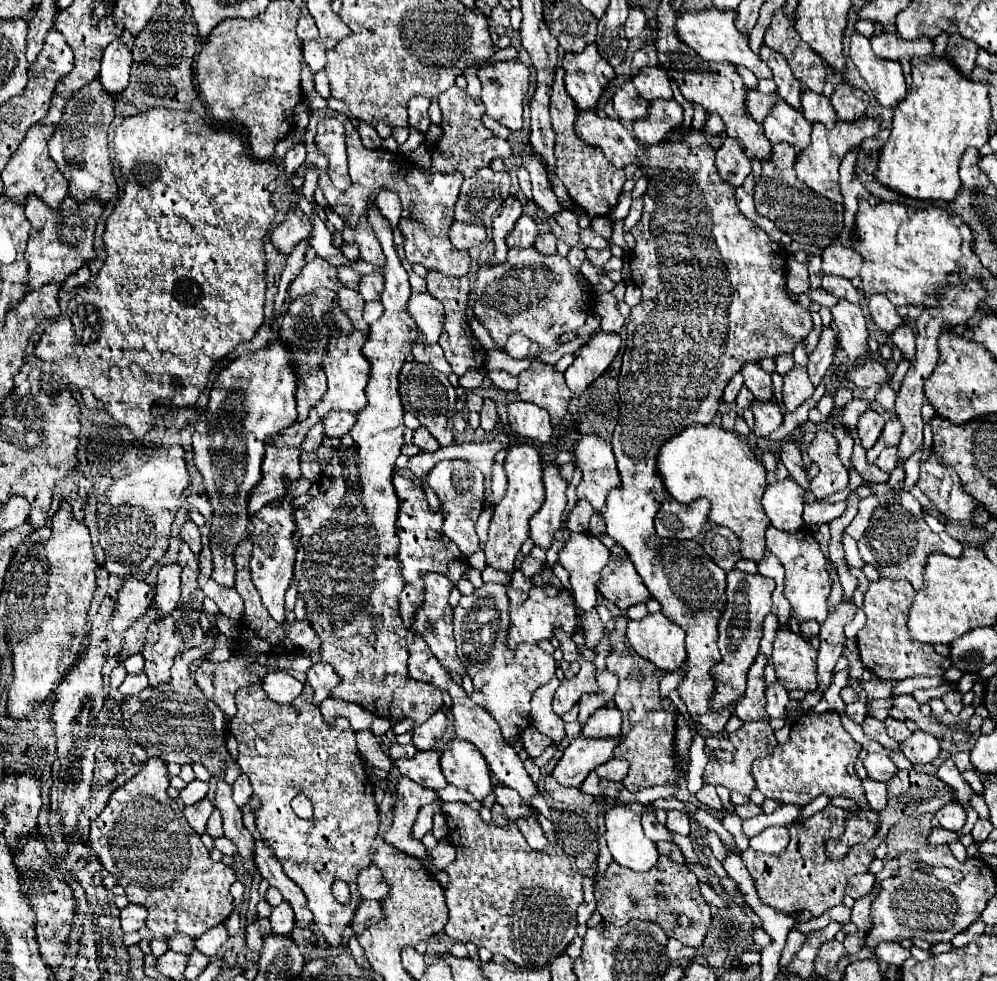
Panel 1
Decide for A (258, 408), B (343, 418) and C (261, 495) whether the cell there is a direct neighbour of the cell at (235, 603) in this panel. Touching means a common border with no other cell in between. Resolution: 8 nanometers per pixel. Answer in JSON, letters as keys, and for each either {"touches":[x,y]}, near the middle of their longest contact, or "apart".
{"A":{"touches":[220,584]},"B":"apart","C":"apart"}

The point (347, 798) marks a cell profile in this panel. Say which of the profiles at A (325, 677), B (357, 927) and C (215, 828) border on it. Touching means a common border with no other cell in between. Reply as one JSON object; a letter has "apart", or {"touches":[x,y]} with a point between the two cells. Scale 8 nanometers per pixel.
{"A":{"touches":[313,694]},"B":{"touches":[354,912]},"C":"apart"}

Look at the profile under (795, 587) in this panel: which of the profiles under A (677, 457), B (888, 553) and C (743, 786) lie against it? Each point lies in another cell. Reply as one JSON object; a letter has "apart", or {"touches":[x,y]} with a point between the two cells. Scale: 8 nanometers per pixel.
{"A":{"touches":[765,536]},"B":"apart","C":"apart"}

